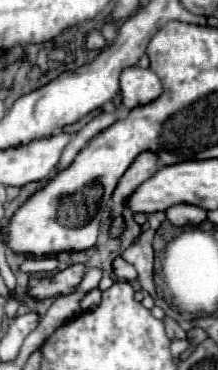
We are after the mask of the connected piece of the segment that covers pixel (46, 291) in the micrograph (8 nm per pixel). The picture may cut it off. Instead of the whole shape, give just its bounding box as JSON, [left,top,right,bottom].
[30,264,86,300]

